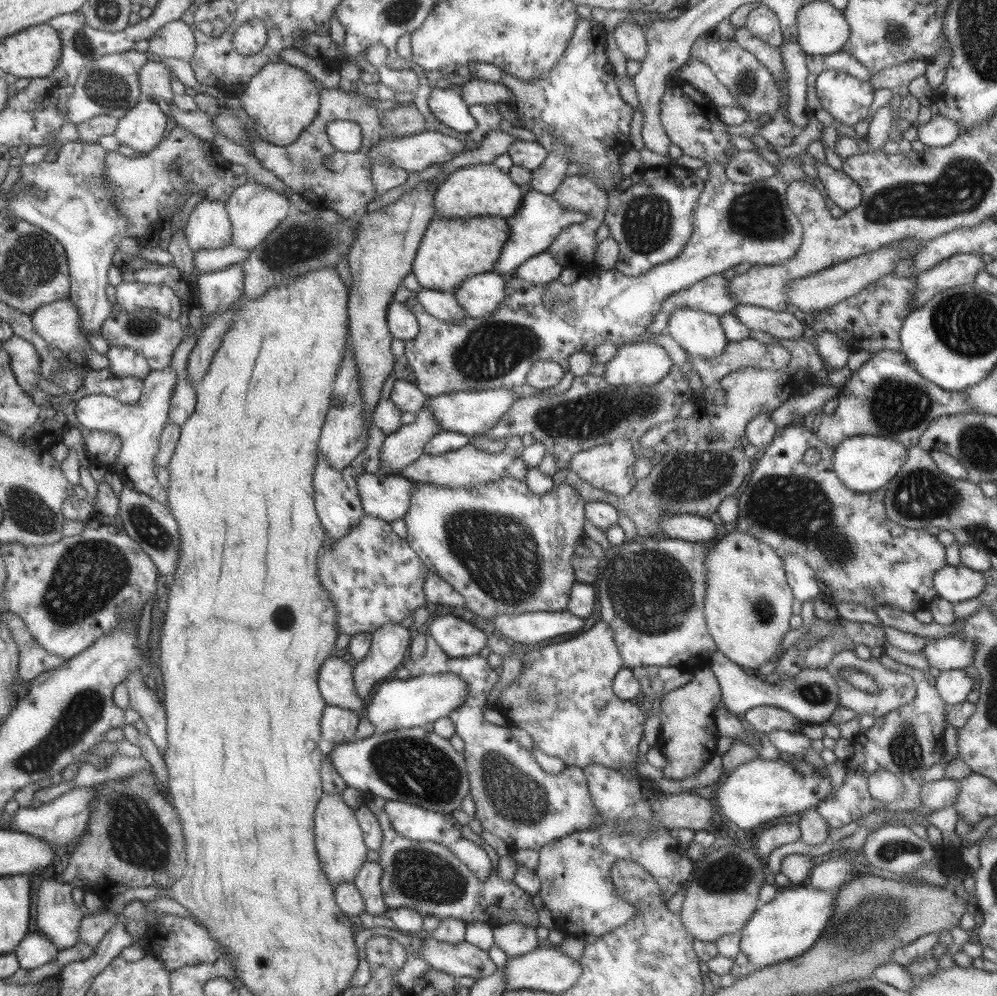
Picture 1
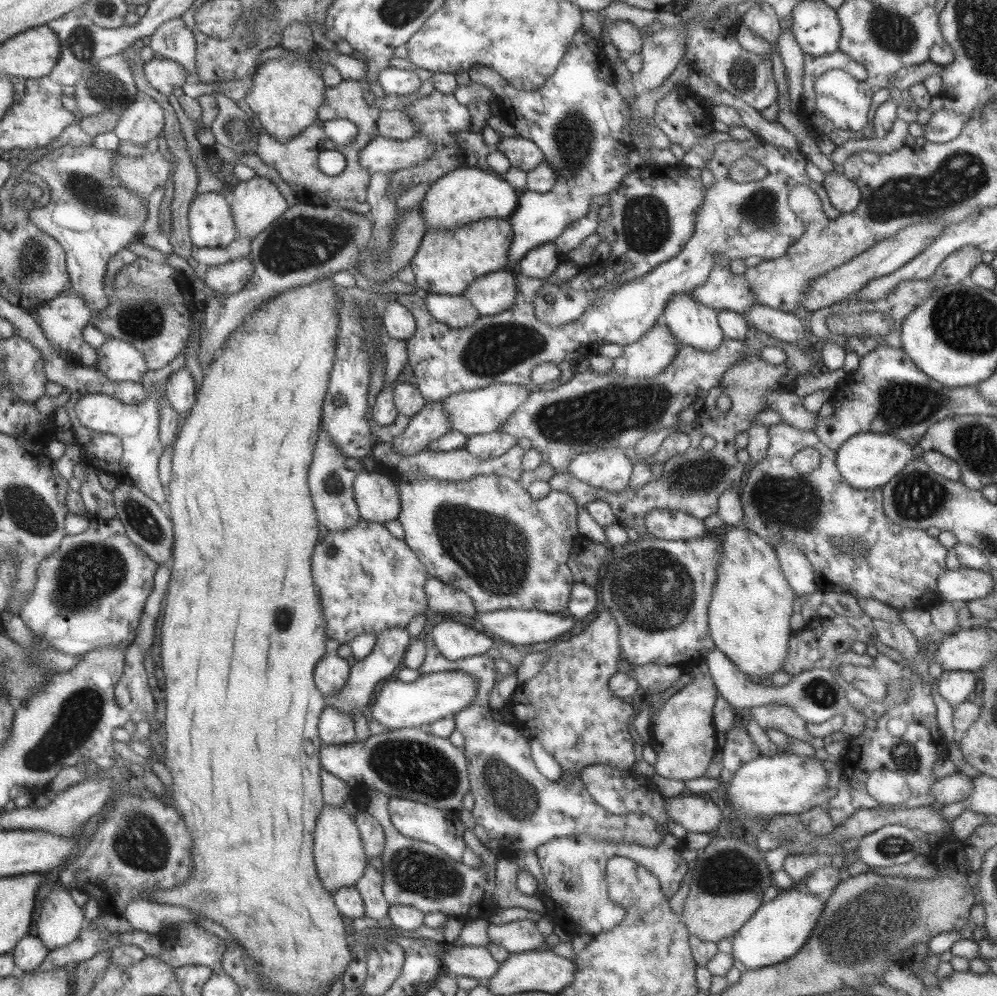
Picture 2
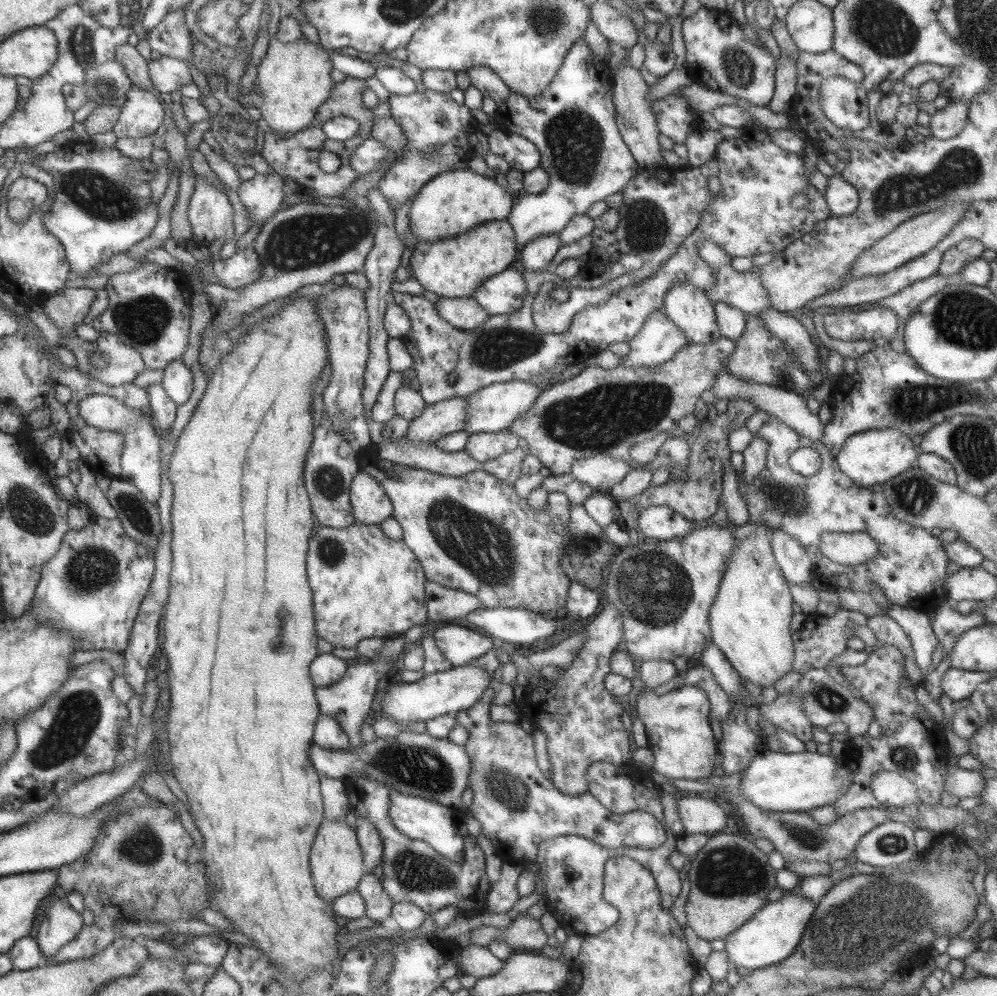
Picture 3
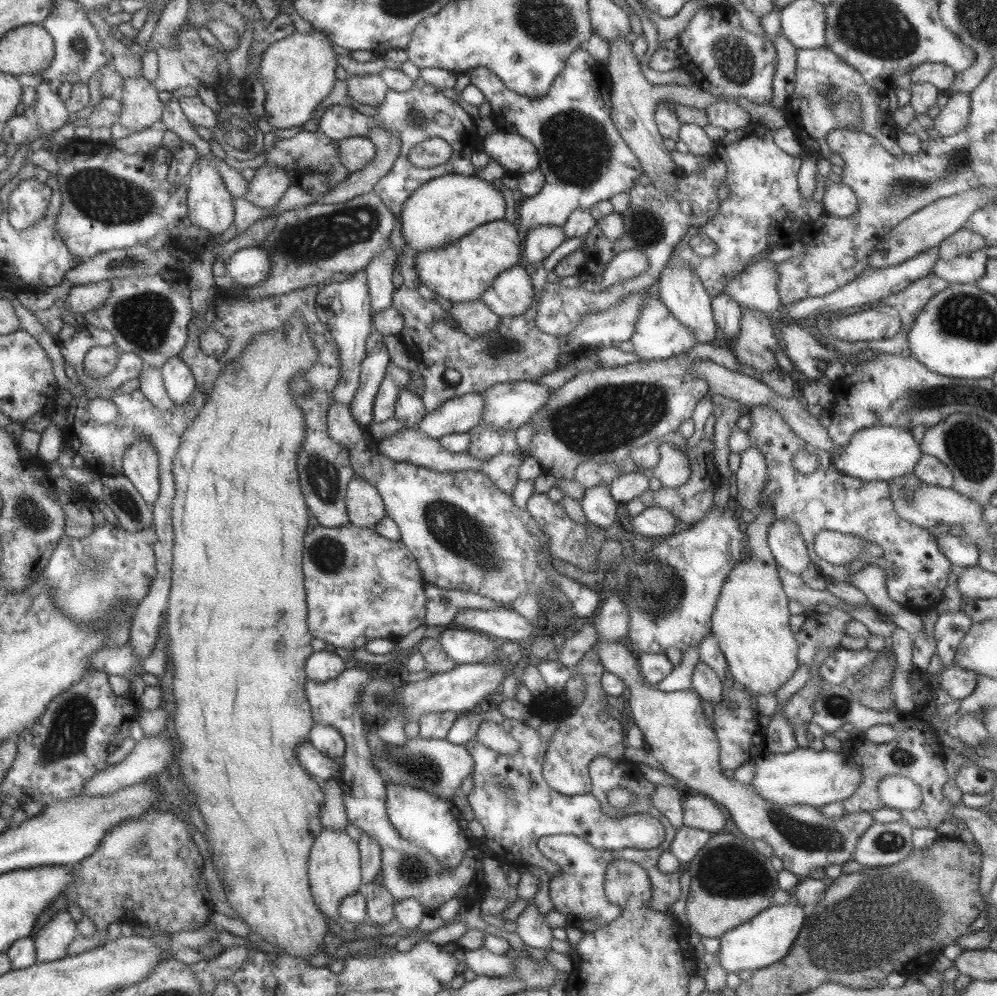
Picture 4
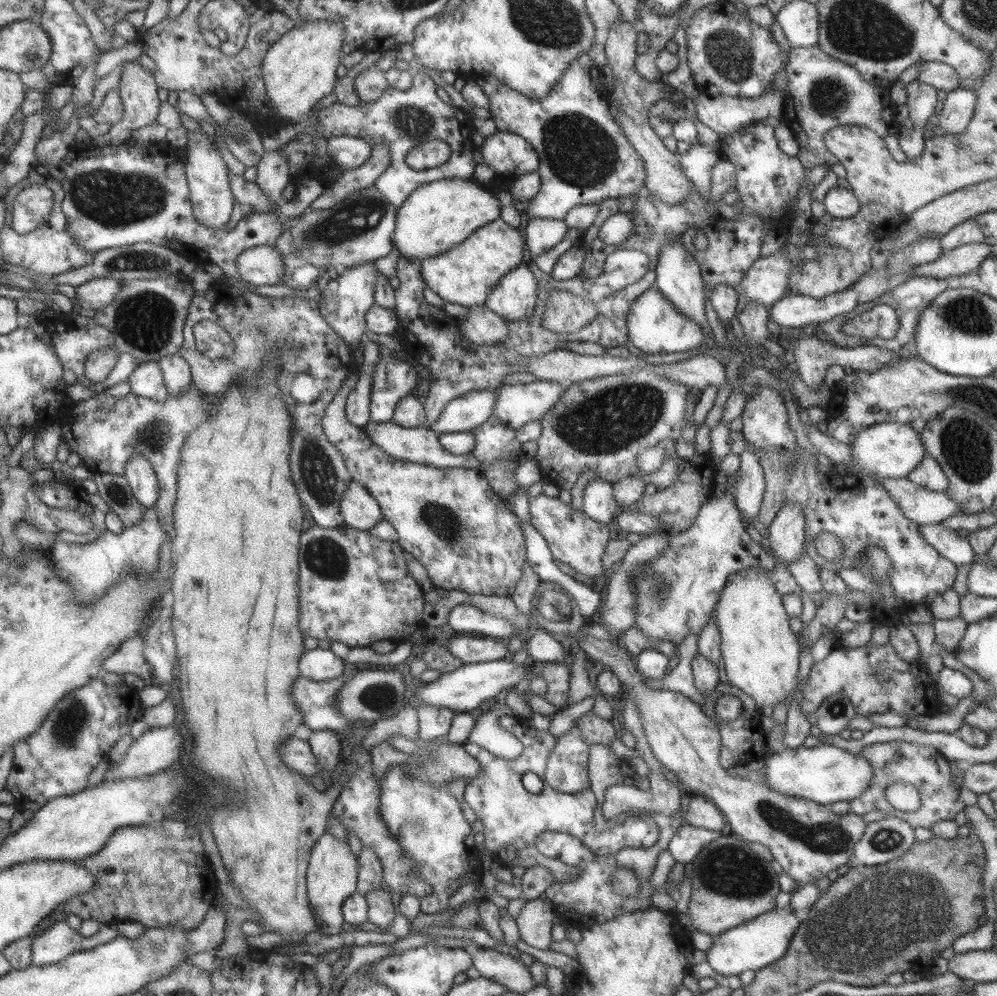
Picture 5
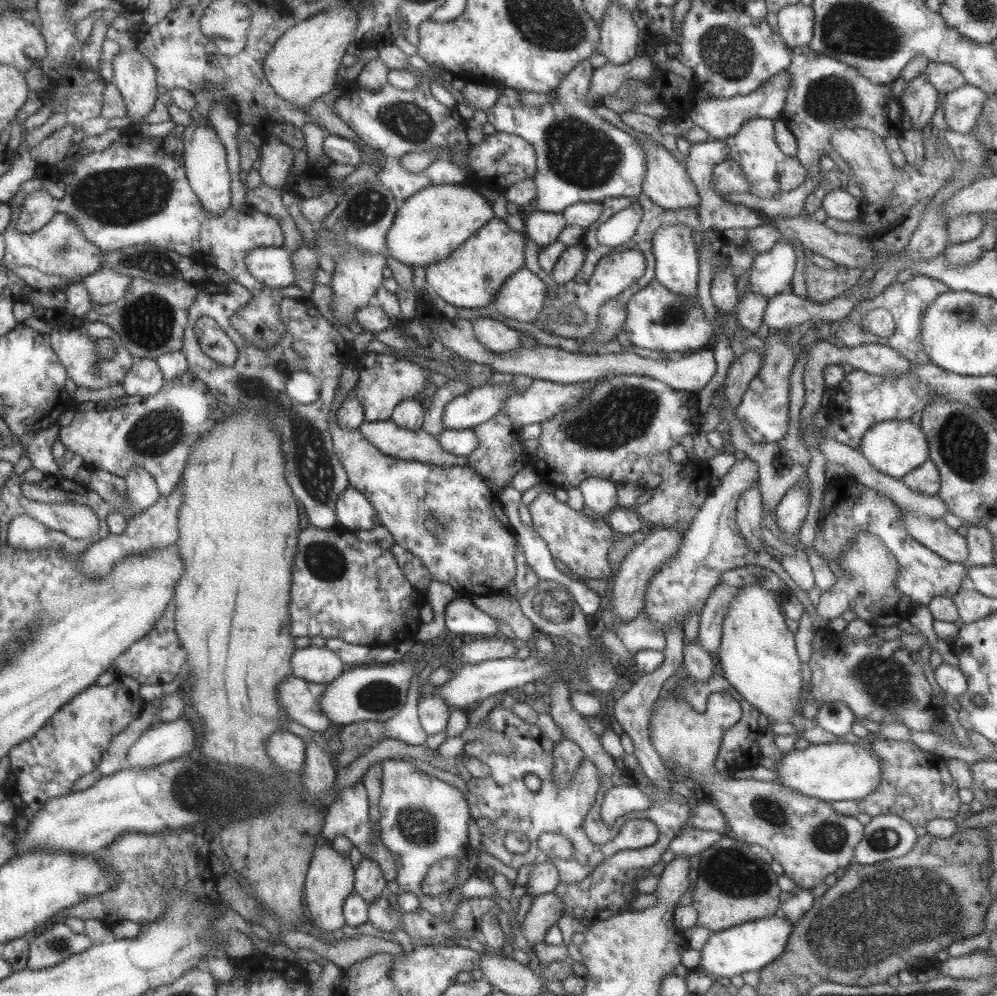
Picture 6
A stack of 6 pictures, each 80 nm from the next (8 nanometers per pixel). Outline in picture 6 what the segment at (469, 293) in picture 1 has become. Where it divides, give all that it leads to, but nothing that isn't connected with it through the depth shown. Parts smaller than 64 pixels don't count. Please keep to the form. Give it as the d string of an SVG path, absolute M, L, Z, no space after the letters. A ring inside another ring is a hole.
M526 267L516 270L494 298L495 310L517 322L534 323L544 305L545 284Z

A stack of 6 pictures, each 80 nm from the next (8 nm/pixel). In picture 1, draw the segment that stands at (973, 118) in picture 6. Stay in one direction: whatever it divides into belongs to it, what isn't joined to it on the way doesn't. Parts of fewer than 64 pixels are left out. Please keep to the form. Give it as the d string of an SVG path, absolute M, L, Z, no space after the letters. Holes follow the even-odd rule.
M935 114L931 117L927 124L917 124L917 140L925 147L945 147L947 144L952 144L960 134L957 128L957 122Z

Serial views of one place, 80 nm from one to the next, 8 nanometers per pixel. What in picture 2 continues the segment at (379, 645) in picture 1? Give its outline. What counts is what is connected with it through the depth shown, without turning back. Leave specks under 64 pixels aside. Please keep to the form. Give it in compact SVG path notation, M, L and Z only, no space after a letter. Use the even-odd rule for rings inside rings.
M389 628L385 631L375 635L375 644L371 652L362 659L352 660L346 683L338 690L337 696L331 698L324 698L325 707L331 707L349 718L353 718L357 709L364 710L369 707L370 700L373 699L375 693L373 692L379 680L394 677L393 670L398 668L399 663L402 662L404 652L407 651L412 639L408 636L405 629Z

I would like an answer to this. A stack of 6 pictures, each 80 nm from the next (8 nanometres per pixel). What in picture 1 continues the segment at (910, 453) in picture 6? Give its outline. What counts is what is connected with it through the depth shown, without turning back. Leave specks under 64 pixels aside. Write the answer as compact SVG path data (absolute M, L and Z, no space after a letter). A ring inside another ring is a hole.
M855 435L843 439L832 453L833 472L838 479L855 492L871 492L886 486L887 482L897 474L899 467L908 457L908 448L893 440L873 435Z

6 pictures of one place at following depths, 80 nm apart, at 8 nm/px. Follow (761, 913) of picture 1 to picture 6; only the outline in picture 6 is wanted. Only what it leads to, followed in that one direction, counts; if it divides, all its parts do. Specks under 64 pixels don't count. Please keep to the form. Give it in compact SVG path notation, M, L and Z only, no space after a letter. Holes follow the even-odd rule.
M777 914L759 918L741 924L709 931L707 940L698 950L700 960L698 967L704 968L707 974L731 978L750 970L760 971L766 964L774 961L783 951L791 932L792 924Z

